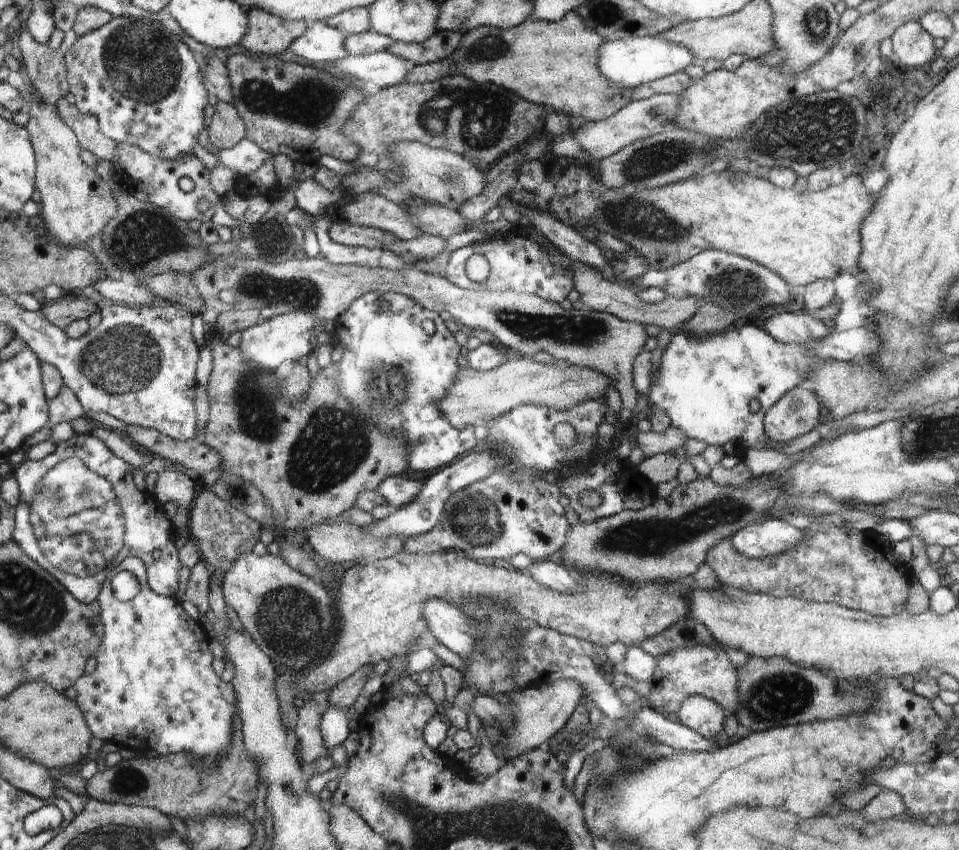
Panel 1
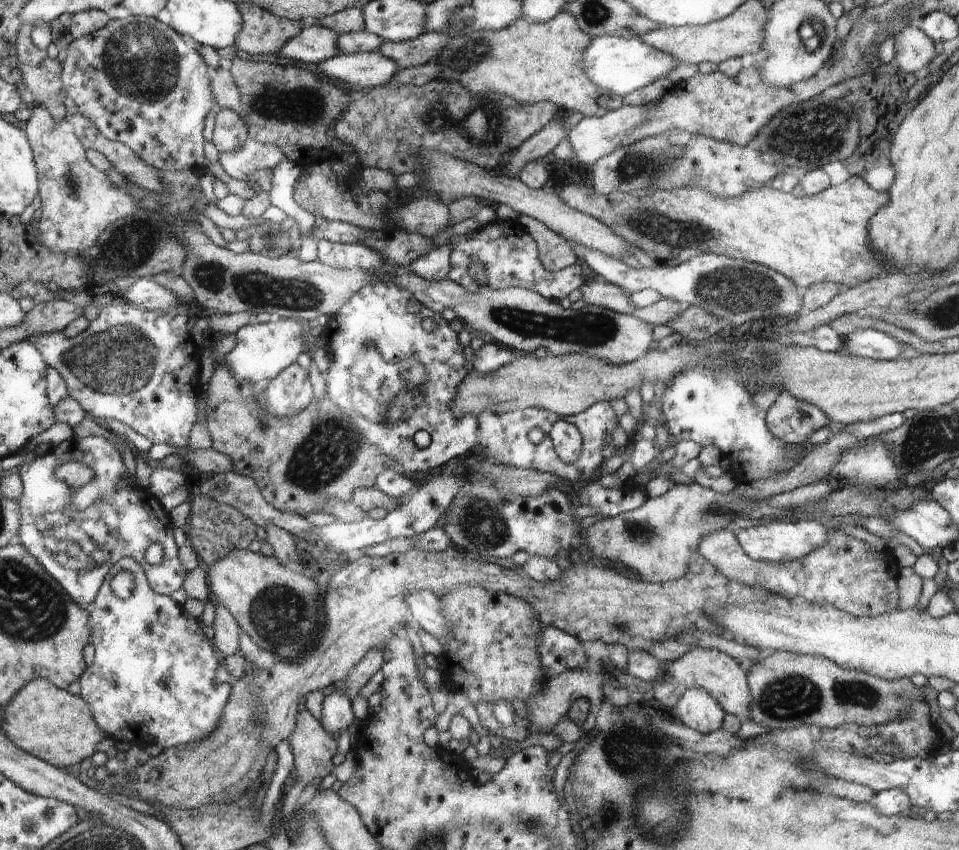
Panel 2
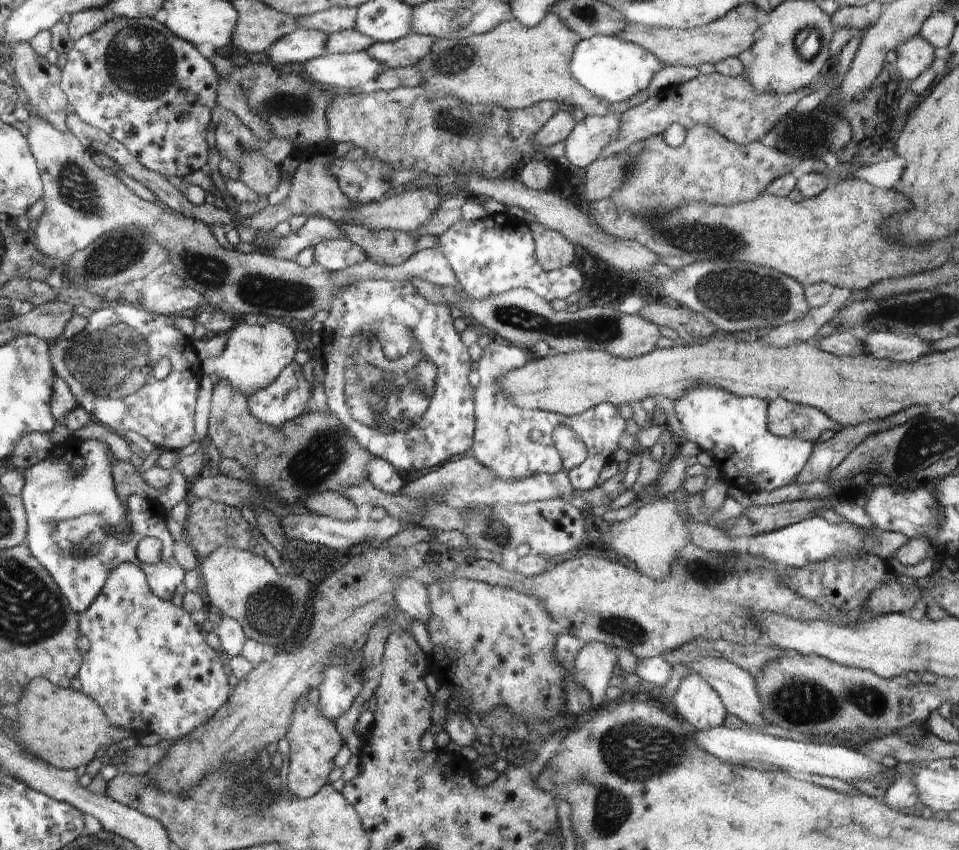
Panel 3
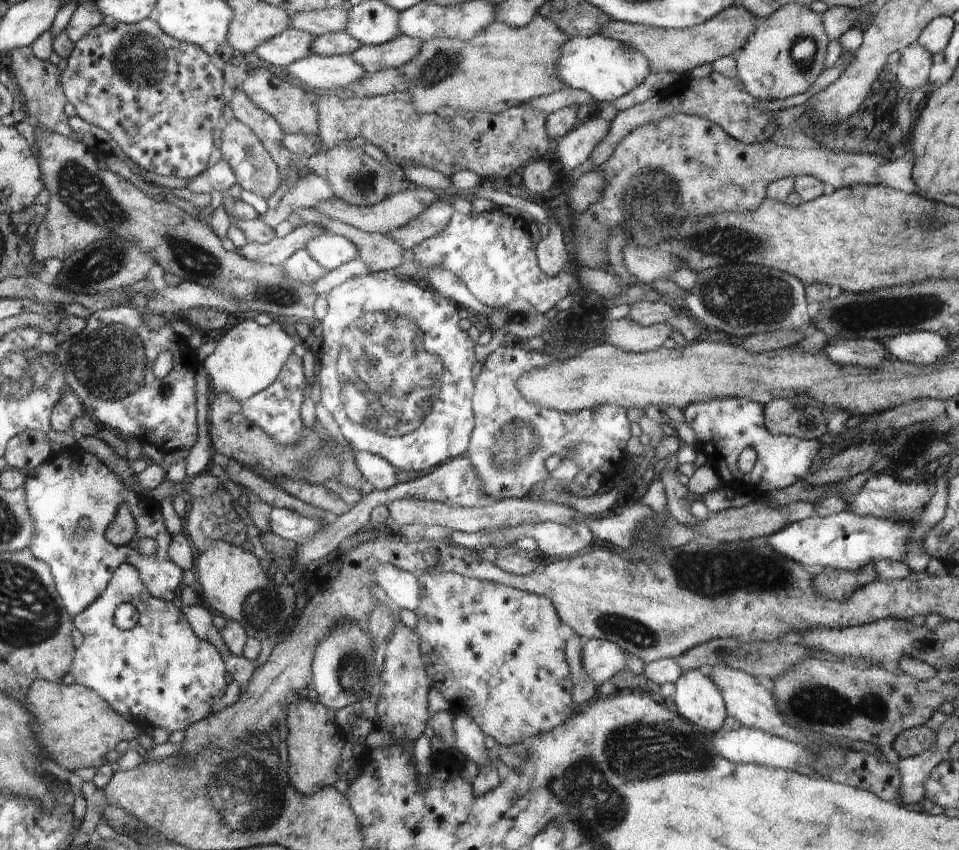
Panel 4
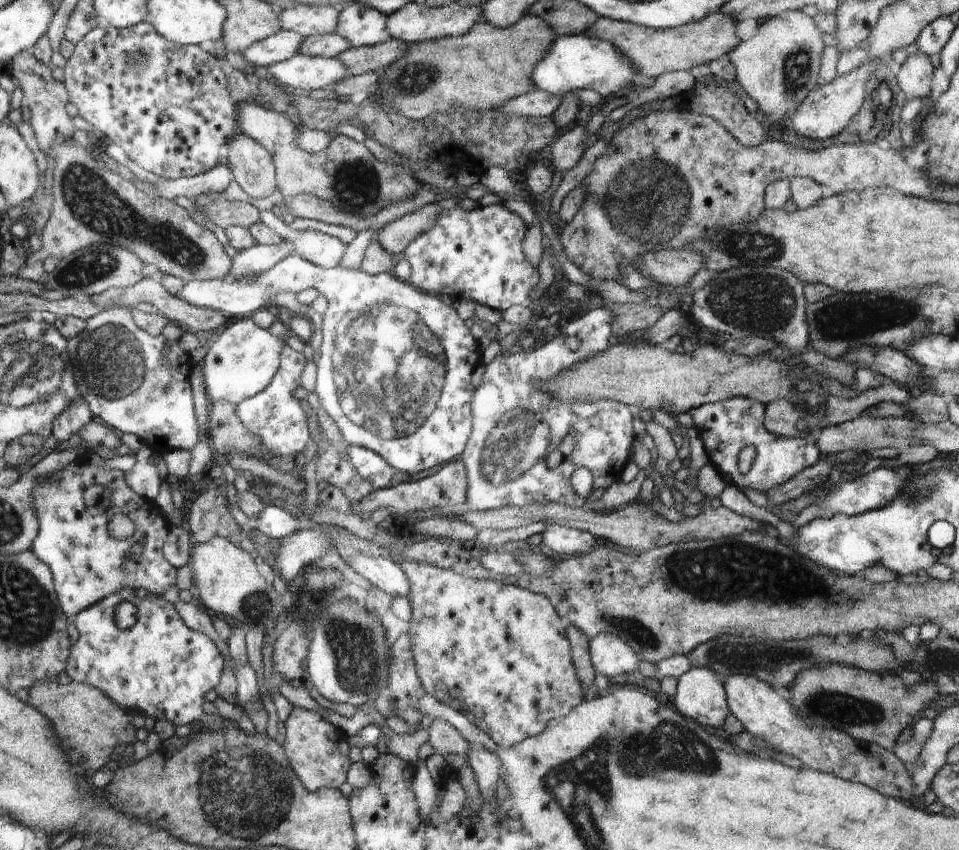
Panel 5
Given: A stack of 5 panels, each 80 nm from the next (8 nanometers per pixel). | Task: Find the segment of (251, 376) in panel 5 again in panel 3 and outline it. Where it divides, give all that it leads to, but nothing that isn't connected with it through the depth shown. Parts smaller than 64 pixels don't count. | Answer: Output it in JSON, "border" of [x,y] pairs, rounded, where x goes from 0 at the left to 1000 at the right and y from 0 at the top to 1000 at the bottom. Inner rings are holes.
{"border":[[[249,376],[246,384],[238,391],[238,404],[229,420],[213,422],[214,440],[223,446],[237,447],[244,456],[250,458],[259,466],[284,452],[290,445],[295,433],[298,433],[309,416],[309,398],[302,384],[298,380],[286,379],[274,382],[259,382]]]}

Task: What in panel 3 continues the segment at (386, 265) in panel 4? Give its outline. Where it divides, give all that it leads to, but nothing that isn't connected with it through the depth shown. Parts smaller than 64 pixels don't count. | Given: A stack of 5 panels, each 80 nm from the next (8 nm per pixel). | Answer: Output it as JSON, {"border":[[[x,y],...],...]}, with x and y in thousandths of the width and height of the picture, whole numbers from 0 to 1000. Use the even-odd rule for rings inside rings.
{"border":[[[355,262],[365,286],[372,287],[383,299],[383,304],[395,312],[418,312],[432,299],[435,281],[429,275],[410,271],[390,271],[375,264],[363,265]]]}

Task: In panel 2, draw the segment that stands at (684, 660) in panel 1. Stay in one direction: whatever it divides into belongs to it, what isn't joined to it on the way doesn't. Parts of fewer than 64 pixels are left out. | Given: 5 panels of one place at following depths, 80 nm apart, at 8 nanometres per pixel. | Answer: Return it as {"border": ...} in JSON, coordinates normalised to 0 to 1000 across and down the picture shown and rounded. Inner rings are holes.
{"border":[[[721,762],[711,772],[692,779],[688,782],[688,788],[690,793],[681,800],[681,811],[677,820],[691,828],[694,839],[699,833],[705,832],[707,821],[715,812],[726,808],[736,812],[745,824],[749,824],[749,828],[758,840],[772,844],[774,847],[780,846],[780,835],[784,828],[784,821],[782,821],[779,793],[762,772],[748,765]]]}

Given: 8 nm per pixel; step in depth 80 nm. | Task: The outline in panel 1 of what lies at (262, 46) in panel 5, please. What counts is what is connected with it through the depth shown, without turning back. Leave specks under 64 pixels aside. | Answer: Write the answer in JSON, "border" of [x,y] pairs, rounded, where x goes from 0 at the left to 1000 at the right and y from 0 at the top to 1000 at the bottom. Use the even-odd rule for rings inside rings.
{"border":[[[327,25],[322,27],[320,38],[299,61],[317,71],[346,74],[364,66],[359,56],[359,45],[355,35],[342,31],[338,25]]]}

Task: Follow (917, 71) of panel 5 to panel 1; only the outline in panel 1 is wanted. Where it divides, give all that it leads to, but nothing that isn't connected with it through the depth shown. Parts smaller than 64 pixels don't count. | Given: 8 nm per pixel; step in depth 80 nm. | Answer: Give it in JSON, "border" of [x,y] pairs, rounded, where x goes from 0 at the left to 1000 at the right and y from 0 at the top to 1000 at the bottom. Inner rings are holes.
{"border":[[[956,24],[942,26],[931,35],[928,45],[931,52],[930,71],[943,82],[959,79],[967,81],[978,65],[974,46]]]}

